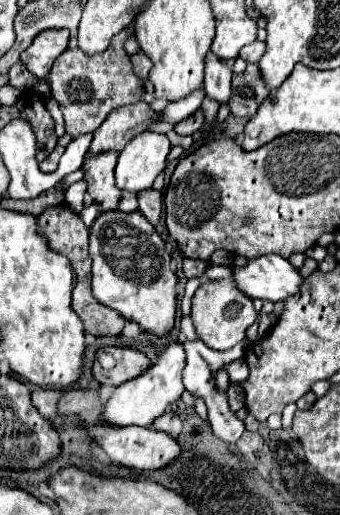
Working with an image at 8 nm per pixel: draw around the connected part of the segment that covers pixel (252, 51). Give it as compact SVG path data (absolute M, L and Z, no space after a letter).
M255 41L255 43L249 43L241 49L239 57L245 59L247 63L257 63L261 59L261 55L265 53L265 43L263 41Z

